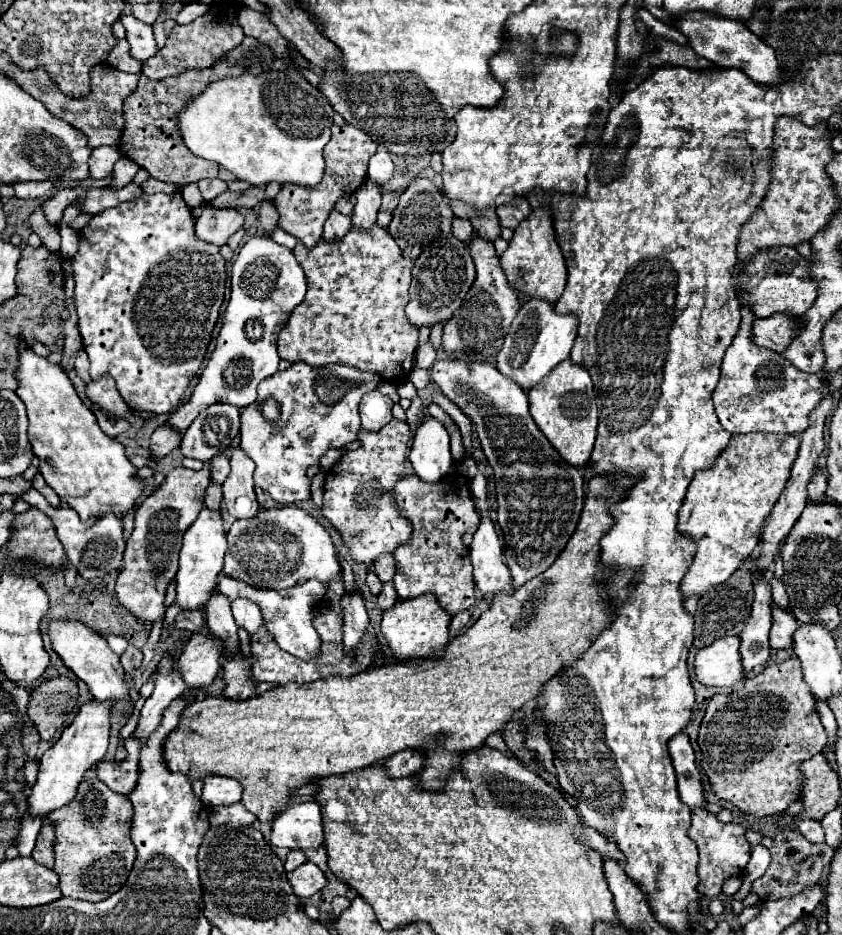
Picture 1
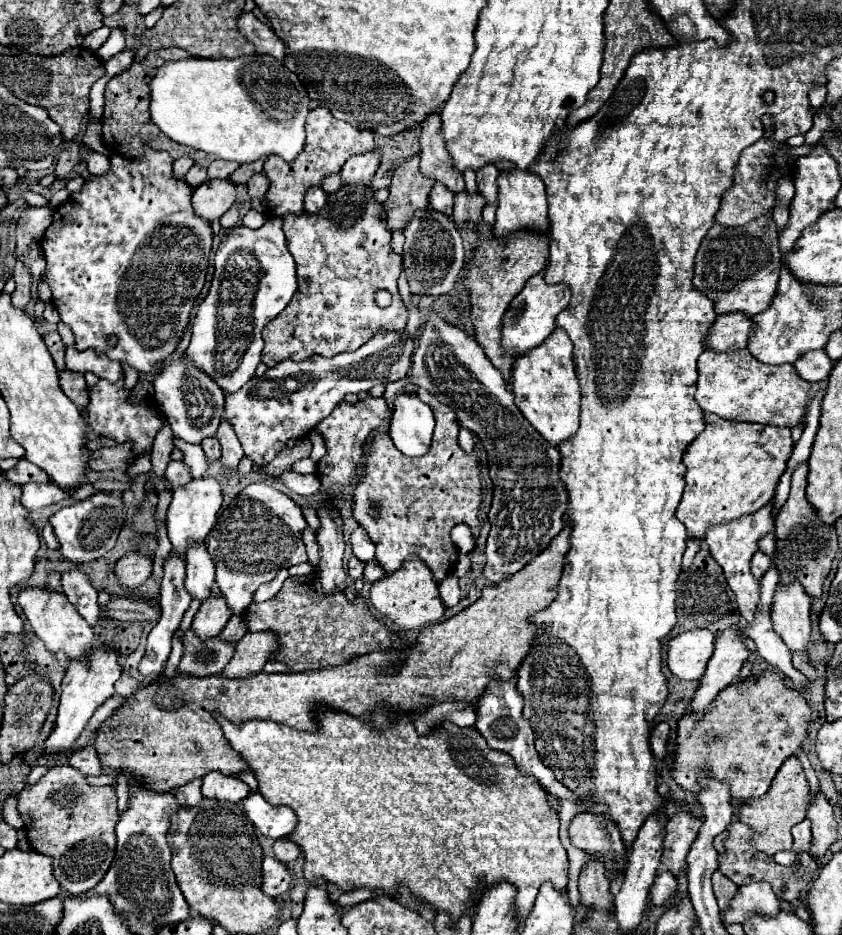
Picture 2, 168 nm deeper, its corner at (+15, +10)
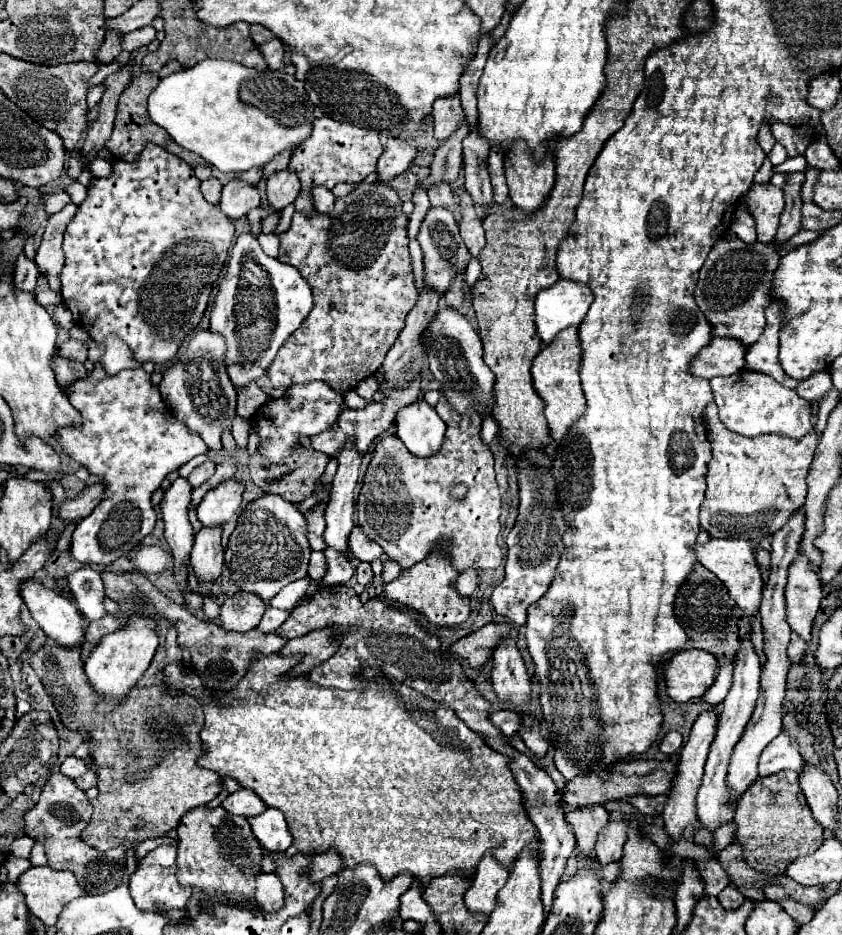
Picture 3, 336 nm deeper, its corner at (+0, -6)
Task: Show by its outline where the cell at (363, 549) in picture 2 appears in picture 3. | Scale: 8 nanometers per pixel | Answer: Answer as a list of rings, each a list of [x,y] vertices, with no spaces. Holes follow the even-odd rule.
[[[355,526],[355,532],[351,532],[351,556],[361,562],[373,562],[383,556],[383,548],[377,542],[369,540],[359,526]]]

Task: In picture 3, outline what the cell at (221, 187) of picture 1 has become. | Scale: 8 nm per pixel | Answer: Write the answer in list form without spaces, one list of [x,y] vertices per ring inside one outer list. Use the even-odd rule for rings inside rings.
[[[211,176],[209,180],[201,182],[201,192],[203,192],[203,196],[205,196],[211,204],[219,204],[219,198],[221,198],[221,182]]]

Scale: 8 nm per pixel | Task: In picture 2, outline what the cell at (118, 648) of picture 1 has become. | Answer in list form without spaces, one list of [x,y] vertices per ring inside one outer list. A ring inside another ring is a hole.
[[[66,570],[62,572],[62,592],[70,600],[70,604],[80,612],[80,616],[90,624],[98,624],[100,606],[98,606],[98,590],[88,580],[88,574],[84,570]]]

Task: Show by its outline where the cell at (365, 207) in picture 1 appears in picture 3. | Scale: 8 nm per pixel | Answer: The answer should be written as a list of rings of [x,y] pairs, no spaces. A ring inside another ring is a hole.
[[[389,138],[383,156],[377,162],[375,174],[377,174],[377,182],[385,182],[385,180],[393,180],[395,176],[403,174],[409,166],[409,162],[415,158],[415,144],[413,140],[399,140],[399,138]]]

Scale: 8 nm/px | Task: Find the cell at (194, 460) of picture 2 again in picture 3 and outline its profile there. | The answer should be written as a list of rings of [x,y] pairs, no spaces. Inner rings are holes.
[[[99,366],[87,378],[77,380],[69,390],[71,404],[81,412],[83,422],[79,426],[61,428],[57,432],[57,442],[63,446],[63,452],[81,462],[91,474],[97,474],[107,484],[109,496],[99,502],[99,506],[91,512],[91,516],[79,520],[69,552],[81,564],[101,564],[109,566],[117,558],[129,554],[155,526],[155,512],[151,508],[151,494],[161,486],[169,472],[179,470],[181,464],[189,462],[197,454],[205,454],[207,446],[199,440],[199,436],[191,436],[183,424],[171,416],[169,408],[163,404],[159,390],[151,384],[149,374],[143,368],[123,370],[115,376],[107,376]]]

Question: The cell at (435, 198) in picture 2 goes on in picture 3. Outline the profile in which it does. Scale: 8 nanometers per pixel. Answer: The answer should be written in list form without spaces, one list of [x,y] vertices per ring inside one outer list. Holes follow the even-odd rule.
[[[435,184],[429,188],[429,200],[433,208],[447,208],[451,212],[459,212],[459,204],[455,202],[455,194],[449,184]]]

